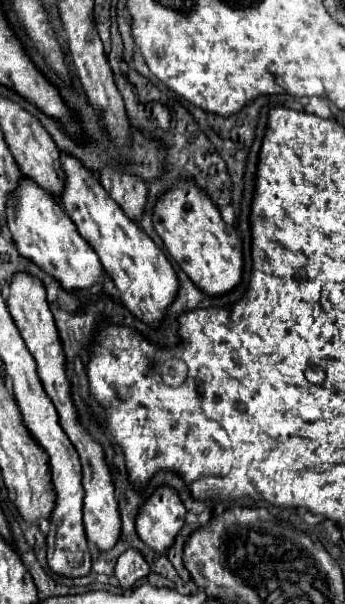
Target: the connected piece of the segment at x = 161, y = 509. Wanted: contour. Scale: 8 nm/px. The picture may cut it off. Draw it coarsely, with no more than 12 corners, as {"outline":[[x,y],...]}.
{"outline":[[162,485],[140,507],[136,533],[166,553],[184,525],[178,493]]}

